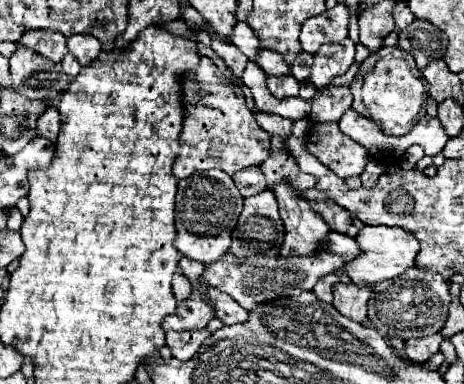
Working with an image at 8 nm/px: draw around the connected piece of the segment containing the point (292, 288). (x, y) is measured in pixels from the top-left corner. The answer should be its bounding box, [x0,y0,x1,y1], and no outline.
[202,232,360,310]

